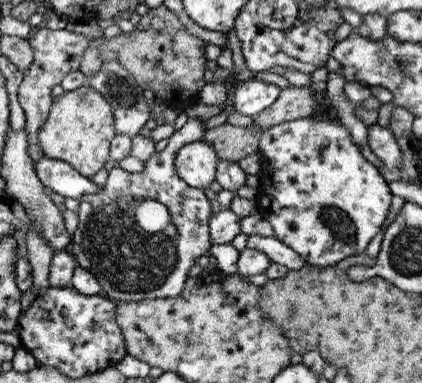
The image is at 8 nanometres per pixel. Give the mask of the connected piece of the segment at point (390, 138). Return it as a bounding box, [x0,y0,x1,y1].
[367,123,402,171]

